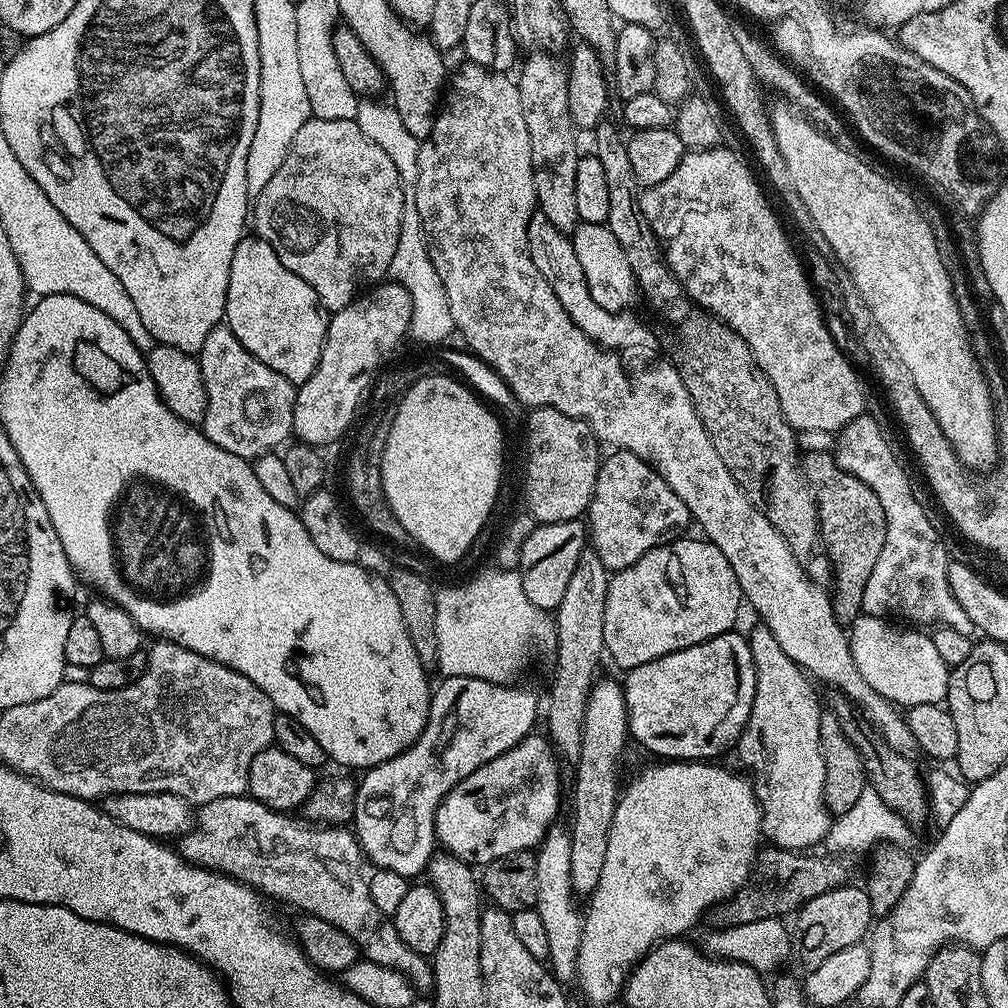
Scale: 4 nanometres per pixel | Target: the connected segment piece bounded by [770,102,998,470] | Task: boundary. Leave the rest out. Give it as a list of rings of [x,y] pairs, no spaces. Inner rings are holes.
[[[779,103],[770,108],[774,138],[778,142],[778,150],[782,150],[782,158],[786,158],[786,166],[790,166],[790,182],[805,202],[815,231],[824,235],[825,242],[840,259],[839,267],[848,271],[851,287],[861,294],[878,326],[894,342],[896,356],[910,370],[910,378],[914,378],[918,394],[922,394],[926,406],[930,406],[938,426],[946,434],[960,461],[973,470],[989,469],[998,458],[998,437],[988,377],[972,348],[952,290],[951,275],[942,263],[938,242],[924,219],[923,211],[916,209],[915,202],[894,181],[887,180],[882,173],[863,164],[855,151],[842,149],[835,140],[824,136],[808,117],[793,110],[787,103]]]

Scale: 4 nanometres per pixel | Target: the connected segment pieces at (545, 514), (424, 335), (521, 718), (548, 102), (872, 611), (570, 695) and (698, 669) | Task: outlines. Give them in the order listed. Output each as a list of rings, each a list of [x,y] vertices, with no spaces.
[[[534,408],[527,414],[528,473],[524,476],[527,511],[541,524],[581,519],[592,501],[602,459],[592,427],[553,408]]]
[[[376,98],[361,99],[357,106],[355,122],[362,130],[362,134],[370,138],[370,142],[378,142],[379,148],[390,157],[390,162],[394,162],[400,181],[404,183],[402,226],[398,234],[398,246],[394,249],[394,262],[390,262],[388,267],[388,276],[395,283],[401,284],[412,299],[412,317],[408,327],[411,339],[421,340],[424,344],[440,344],[448,335],[453,335],[454,325],[442,278],[438,278],[438,270],[434,270],[434,262],[428,253],[428,240],[421,229],[416,205],[420,141],[414,138],[414,134],[410,134],[410,130],[406,130],[402,118],[396,116],[395,107],[380,103],[384,102]]]
[[[450,676],[439,681],[440,685],[435,685],[432,693],[432,701],[430,702],[430,710],[428,711],[428,721],[422,730],[422,734],[406,749],[402,754],[398,754],[394,758],[390,758],[386,762],[382,762],[378,766],[367,769],[363,773],[364,776],[358,780],[356,790],[356,807],[354,809],[355,819],[360,819],[360,828],[358,827],[358,839],[362,845],[362,851],[369,861],[373,860],[376,868],[385,868],[386,870],[394,870],[394,874],[402,874],[409,878],[425,871],[428,867],[428,861],[432,859],[438,848],[436,839],[436,811],[438,806],[446,798],[446,794],[450,794],[450,790],[458,782],[462,782],[470,774],[474,774],[474,770],[478,770],[478,766],[482,766],[486,762],[490,762],[494,758],[498,758],[502,754],[506,754],[514,746],[518,746],[518,742],[525,740],[527,736],[533,735],[536,724],[536,696],[528,688],[512,688],[511,683],[495,684],[494,682],[486,682],[478,678],[466,678],[465,676]]]
[[[532,54],[524,65],[521,63],[518,83],[522,98],[522,114],[526,118],[526,134],[530,134],[530,162],[534,170],[534,190],[538,210],[558,226],[558,230],[571,233],[580,223],[578,205],[574,199],[574,177],[578,171],[578,162],[582,155],[581,149],[576,149],[578,129],[570,118],[570,102],[568,101],[568,74],[563,63],[551,60],[548,54]]]
[[[871,414],[851,420],[838,433],[834,455],[842,470],[854,474],[854,478],[866,482],[866,486],[878,494],[878,502],[882,502],[886,514],[886,542],[882,554],[878,554],[874,574],[866,581],[866,594],[862,594],[863,611],[869,616],[899,618],[912,626],[932,624],[975,637],[974,622],[970,622],[966,610],[962,610],[958,598],[954,598],[950,590],[948,548],[940,541],[931,518],[924,513],[912,489],[912,480],[892,453],[892,444],[884,437],[879,422]]]
[[[591,546],[585,547],[578,558],[578,566],[574,566],[574,575],[570,577],[570,583],[562,593],[562,602],[558,602],[554,609],[556,665],[552,668],[552,689],[548,692],[546,736],[560,758],[575,758],[580,754],[582,722],[586,714],[588,691],[597,675],[595,672],[600,664],[600,656],[602,660],[605,655],[602,618],[606,614],[606,590],[609,579],[610,573],[606,566],[602,566],[602,558],[598,558]]]
[[[736,630],[723,632],[706,642],[702,642],[698,646],[690,646],[686,650],[671,652],[662,658],[654,658],[654,662],[646,662],[642,666],[634,666],[627,669],[625,676],[628,677],[623,677],[622,687],[624,689],[624,697],[626,698],[626,706],[628,707],[628,731],[633,741],[637,740],[646,751],[653,752],[656,755],[653,757],[663,758],[668,762],[704,762],[709,758],[716,758],[719,752],[726,751],[731,744],[733,747],[739,741],[742,730],[746,726],[754,706],[756,671],[754,670],[754,658],[750,654],[748,641],[743,635],[739,636],[738,632]]]

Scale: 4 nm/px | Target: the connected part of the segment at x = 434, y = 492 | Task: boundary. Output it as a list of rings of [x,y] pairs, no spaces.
[[[449,376],[424,377],[409,386],[396,408],[380,462],[388,508],[411,539],[444,564],[462,559],[475,542],[476,535],[483,530],[496,504],[500,475],[504,472],[504,432],[496,412],[468,384],[459,379],[451,380]]]

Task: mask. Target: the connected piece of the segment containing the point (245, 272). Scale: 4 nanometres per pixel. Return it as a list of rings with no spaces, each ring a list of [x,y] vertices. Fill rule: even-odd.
[[[246,234],[234,250],[234,262],[230,262],[224,320],[238,342],[242,342],[258,362],[299,386],[308,381],[318,366],[329,317],[320,307],[314,290],[306,286],[294,270],[282,266],[282,258],[274,254],[274,246],[260,236]]]

